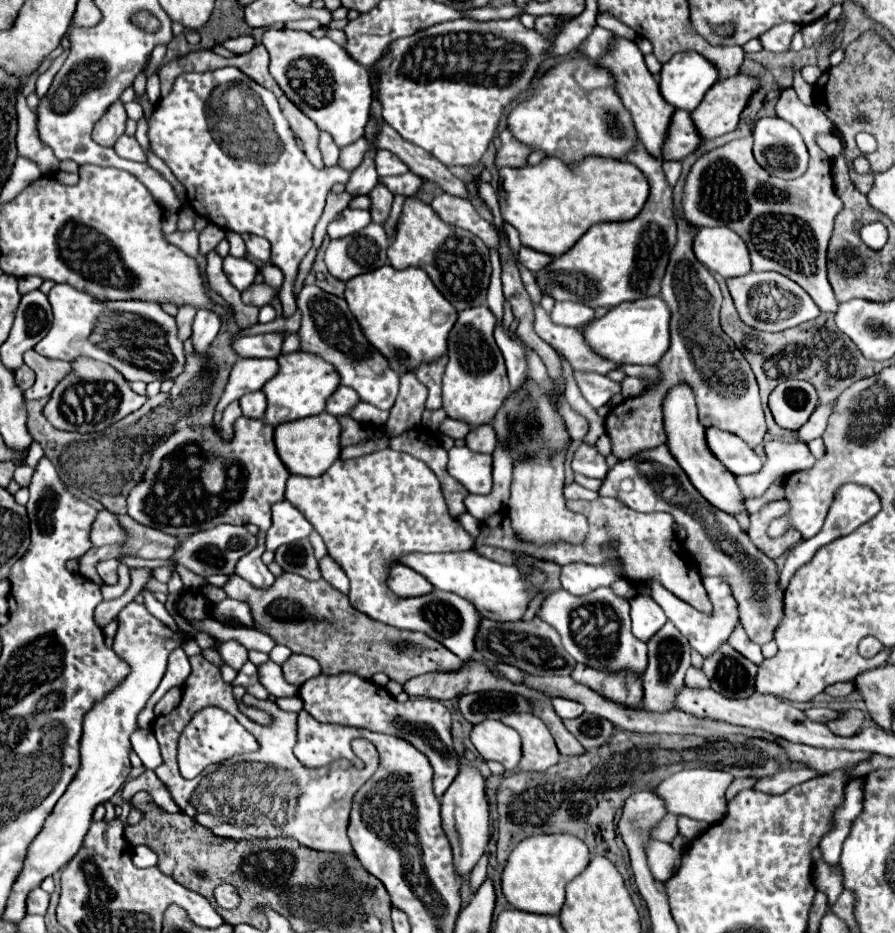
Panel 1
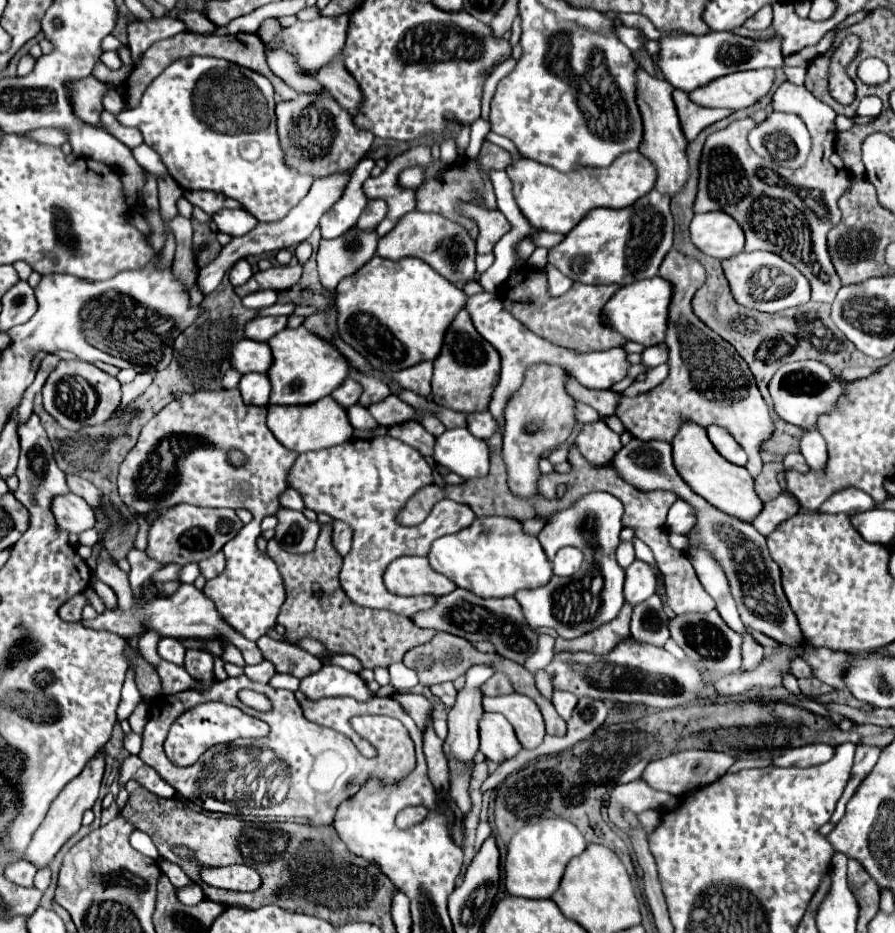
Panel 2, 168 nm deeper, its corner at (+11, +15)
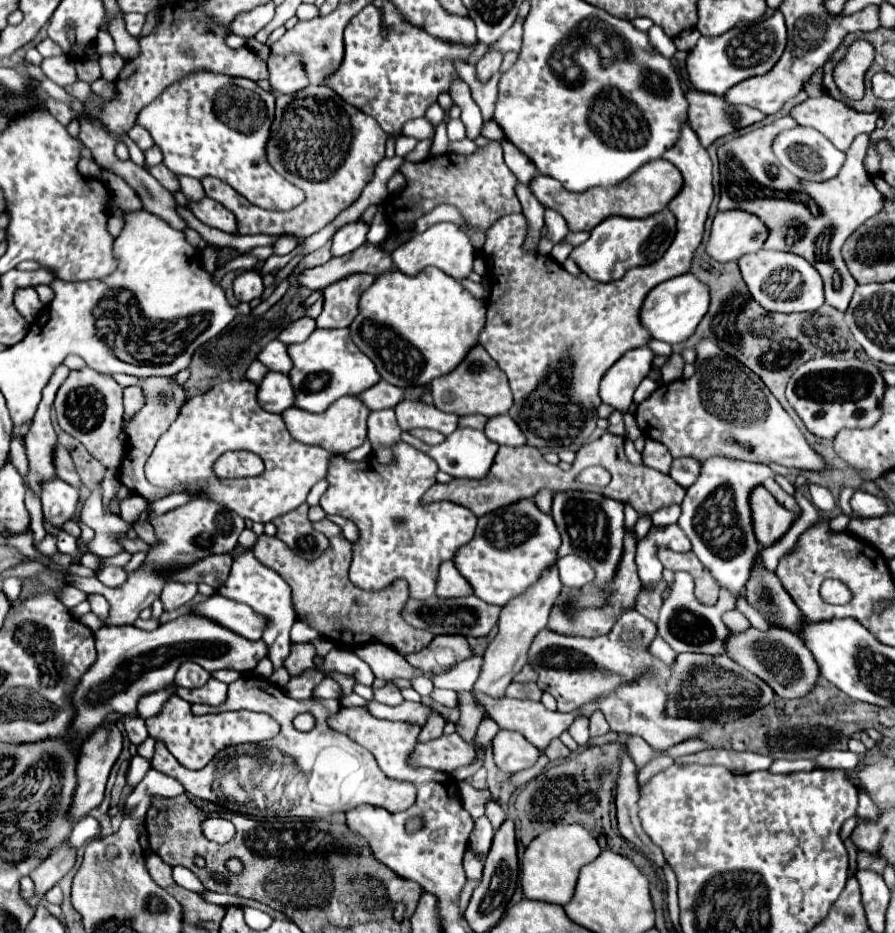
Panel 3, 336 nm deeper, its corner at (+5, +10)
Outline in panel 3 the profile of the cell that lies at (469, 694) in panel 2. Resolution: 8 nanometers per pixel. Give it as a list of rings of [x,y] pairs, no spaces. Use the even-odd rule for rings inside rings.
[[[555,568],[547,570],[523,596],[511,600],[499,618],[499,632],[493,638],[493,642],[487,646],[483,656],[483,670],[479,674],[479,682],[473,686],[473,694],[487,694],[491,698],[503,698],[505,688],[513,682],[513,678],[521,672],[521,668],[527,664],[527,654],[531,648],[531,642],[539,630],[547,626],[549,612],[553,604],[557,602],[557,596],[561,592],[563,584],[559,580],[559,574]]]

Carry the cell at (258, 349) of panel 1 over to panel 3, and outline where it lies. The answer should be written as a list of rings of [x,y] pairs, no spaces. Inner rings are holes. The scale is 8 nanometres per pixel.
[[[299,318],[299,322],[291,322],[291,326],[283,328],[279,332],[279,340],[283,344],[295,344],[295,342],[303,342],[309,338],[311,330],[315,330],[315,320],[311,318]]]

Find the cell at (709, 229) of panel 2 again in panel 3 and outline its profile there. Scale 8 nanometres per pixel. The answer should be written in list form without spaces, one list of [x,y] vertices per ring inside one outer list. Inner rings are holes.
[[[743,210],[717,212],[705,252],[717,262],[731,262],[761,250],[765,238],[767,228],[757,216]]]

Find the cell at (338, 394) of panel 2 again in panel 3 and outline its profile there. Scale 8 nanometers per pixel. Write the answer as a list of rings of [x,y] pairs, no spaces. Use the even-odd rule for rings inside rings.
[[[379,380],[375,386],[365,390],[357,398],[361,398],[369,410],[383,410],[383,408],[393,408],[395,404],[399,404],[403,398],[403,392],[401,388]]]

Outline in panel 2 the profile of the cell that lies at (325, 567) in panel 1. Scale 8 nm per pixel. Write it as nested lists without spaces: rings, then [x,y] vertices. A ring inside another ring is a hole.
[[[325,513],[319,515],[317,521],[319,521],[319,523],[333,523],[333,545],[335,545],[335,549],[337,549],[341,555],[347,555],[349,549],[351,549],[353,529],[351,529],[347,523],[339,521],[339,519],[331,519],[331,517],[325,515]]]

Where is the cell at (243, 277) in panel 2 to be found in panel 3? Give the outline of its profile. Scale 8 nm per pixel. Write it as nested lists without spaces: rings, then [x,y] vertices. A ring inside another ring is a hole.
[[[245,270],[233,282],[233,292],[239,302],[251,302],[253,298],[263,294],[261,274],[257,270]]]

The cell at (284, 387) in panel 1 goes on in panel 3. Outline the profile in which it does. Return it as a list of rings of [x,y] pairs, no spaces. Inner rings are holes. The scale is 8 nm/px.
[[[315,328],[307,342],[289,346],[289,358],[293,362],[289,378],[295,386],[295,406],[307,412],[323,412],[335,400],[355,396],[379,382],[375,364],[351,342],[347,328]]]

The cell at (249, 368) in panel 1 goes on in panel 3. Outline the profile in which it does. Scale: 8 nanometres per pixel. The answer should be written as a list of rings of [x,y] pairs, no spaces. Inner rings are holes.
[[[269,342],[257,358],[261,364],[265,364],[273,372],[287,374],[291,370],[291,360],[287,356],[287,346],[283,342]]]

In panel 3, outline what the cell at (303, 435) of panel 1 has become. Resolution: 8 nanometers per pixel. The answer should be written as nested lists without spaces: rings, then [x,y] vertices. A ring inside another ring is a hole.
[[[347,396],[347,398],[339,398],[337,402],[333,402],[325,412],[321,414],[311,414],[299,408],[287,408],[281,416],[283,422],[291,434],[291,438],[309,444],[309,446],[323,446],[325,450],[331,450],[333,454],[345,454],[357,446],[361,446],[367,438],[367,416],[369,416],[369,408],[363,406],[363,402],[355,396]]]

